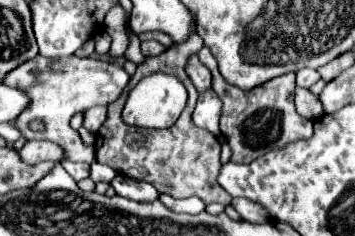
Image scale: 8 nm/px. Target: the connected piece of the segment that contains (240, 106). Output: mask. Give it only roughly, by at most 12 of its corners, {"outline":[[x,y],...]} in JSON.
{"outline":[[202,49],[222,101],[232,163],[250,163],[308,139],[294,107],[294,73],[250,91],[224,81]]}

